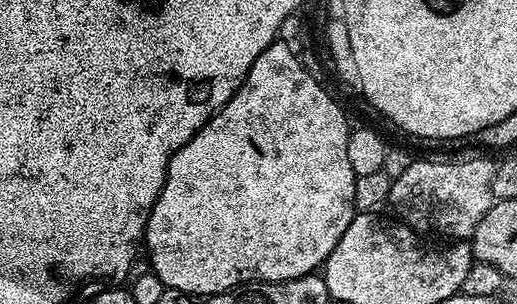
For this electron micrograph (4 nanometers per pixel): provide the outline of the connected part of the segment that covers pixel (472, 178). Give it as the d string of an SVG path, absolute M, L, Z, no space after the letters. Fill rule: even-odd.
M415 158L412 164L405 174L402 174L396 180L391 181L391 193L387 199L387 204L389 208L392 208L396 212L398 219L402 223L406 224L412 232L416 234L424 234L423 232L428 232L431 236L448 236L446 239L451 242L463 242L468 238L474 236L477 226L481 222L481 218L485 218L485 214L491 208L491 205L495 203L496 198L493 194L493 174L495 173L496 161L492 160L453 160L451 162L433 162L431 160L423 160L427 158Z

